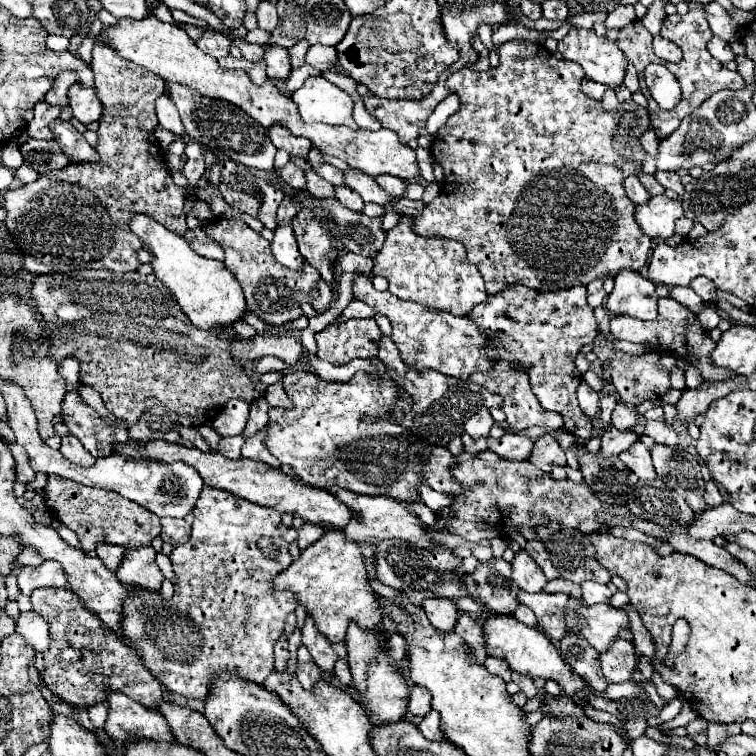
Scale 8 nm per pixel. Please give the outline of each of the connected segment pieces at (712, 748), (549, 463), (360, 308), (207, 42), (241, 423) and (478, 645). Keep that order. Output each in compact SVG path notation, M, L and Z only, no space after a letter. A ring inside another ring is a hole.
M709 722L708 723L708 740L705 746L712 754L718 754L716 747L728 737L727 726L725 724Z
M542 435L534 441L528 461L544 473L552 473L554 465L566 465L566 455L552 435Z
M352 301L346 309L344 309L344 313L338 317L338 321L340 319L372 319L372 317L376 317L376 315L380 315L374 307L368 307L366 303L362 303L362 301Z
M204 31L204 35L200 37L200 41L198 41L196 45L198 45L198 49L202 49L204 53L214 55L216 59L220 59L220 57L228 57L228 55L230 55L230 51L228 51L230 43L232 43L232 41L230 41L228 37L220 35L220 33L216 33L216 31Z
M230 401L226 403L226 407L210 421L210 425L216 429L216 433L220 437L232 437L232 435L242 435L242 429L246 427L248 421L248 409L250 405L246 401ZM234 429L234 431L230 431Z
M460 613L458 621L454 625L454 631L468 643L468 647L472 649L476 659L480 663L484 663L488 653L486 653L486 641L484 641L484 635L482 635L482 627L468 613Z

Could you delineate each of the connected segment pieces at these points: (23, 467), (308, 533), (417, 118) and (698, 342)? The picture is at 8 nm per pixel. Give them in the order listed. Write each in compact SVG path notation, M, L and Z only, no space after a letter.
M10 445L10 451L12 451L12 455L14 455L14 459L16 459L16 481L20 481L20 483L30 483L30 481L34 481L34 471L32 471L32 467L28 465L28 455L26 455L26 451L22 451L22 447L18 447L18 445Z
M294 517L292 527L298 531L298 541L296 541L296 543L298 543L300 549L306 549L310 543L318 541L318 537L322 537L322 533L324 533L324 529L320 529L318 525L304 523L304 521L298 519L298 517Z
M446 71L446 73L442 73L442 75L438 77L438 81L436 81L434 89L430 91L430 95L426 95L426 99L415 101L386 100L376 97L374 93L368 93L368 95L366 95L366 99L364 99L366 111L368 111L372 117L376 117L376 119L382 123L382 127L396 131L396 135L398 135L398 139L400 139L400 141L410 141L411 139L418 137L419 130L426 126L428 115L436 109L436 105L438 105L442 99L446 99L446 97L450 95L450 93L446 91L446 75L450 75L450 73Z
M672 297L658 299L658 317L652 319L652 321L634 319L634 317L628 317L628 315L612 315L610 333L614 335L614 339L640 343L640 345L646 345L646 347L658 349L658 351L672 351L674 357L676 357L676 365L682 367L682 369L692 361L702 371L704 381L728 379L730 375L734 375L732 371L718 371L718 367L716 369L710 367L710 357L708 355L714 349L714 341L700 327L696 315L692 311L688 311L684 305L680 305L676 299L672 299Z

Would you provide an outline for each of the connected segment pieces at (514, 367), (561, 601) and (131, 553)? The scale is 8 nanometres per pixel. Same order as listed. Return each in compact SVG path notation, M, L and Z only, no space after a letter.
M498 361L490 371L484 371L484 373L474 373L470 375L472 383L488 389L490 393L496 393L502 397L502 405L500 409L506 413L506 423L514 429L526 429L526 427L534 427L534 425L540 425L540 427L548 427L548 429L562 429L564 421L562 421L562 415L558 413L550 413L546 411L536 395L532 393L532 387L530 387L530 381L524 373L524 369L518 365L518 363L508 363L508 361Z
M518 591L518 601L534 611L538 625L548 639L560 641L566 635L566 623L562 623L562 609L568 603L568 595Z
M152 547L128 549L120 569L116 571L118 581L132 589L160 591L164 577L162 577L162 571L158 569L154 557L156 557L156 553Z

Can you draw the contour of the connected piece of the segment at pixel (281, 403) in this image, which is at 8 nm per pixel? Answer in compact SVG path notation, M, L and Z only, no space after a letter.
M274 383L266 389L266 401L270 407L292 407L292 401L288 399L288 395L284 393L282 383Z

